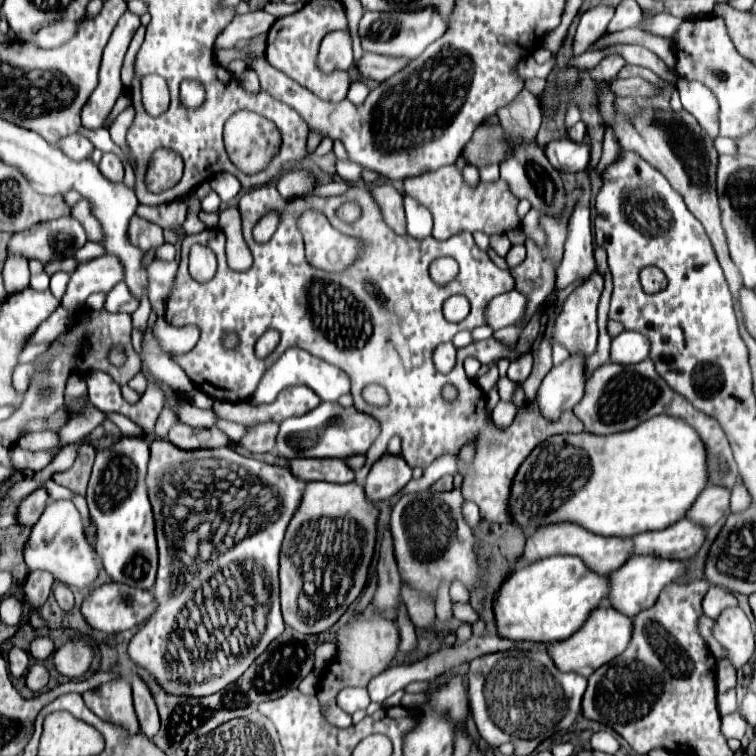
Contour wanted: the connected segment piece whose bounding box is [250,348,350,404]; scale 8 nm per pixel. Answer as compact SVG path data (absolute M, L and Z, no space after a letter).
M288 348L288 350L268 368L268 372L264 374L264 378L262 378L262 382L260 382L260 386L258 386L258 390L254 392L254 396L252 396L250 402L254 402L254 404L274 402L274 398L276 398L284 388L288 388L288 386L302 386L302 384L308 386L310 390L314 390L322 400L330 400L330 402L336 402L340 396L344 396L344 394L350 392L350 380L348 380L348 376L346 376L340 368L336 368L336 366L332 366L332 364L328 364L328 362L324 362L324 360L320 360L320 358L316 358L316 356L312 356L312 354L306 352L306 350Z

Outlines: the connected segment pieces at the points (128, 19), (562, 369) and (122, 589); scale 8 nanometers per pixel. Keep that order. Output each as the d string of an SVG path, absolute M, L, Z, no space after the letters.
M126 10L118 22L118 26L112 32L112 38L104 50L102 66L100 66L100 84L92 92L90 100L82 108L82 124L86 128L100 128L112 106L116 104L118 96L122 94L122 82L120 82L120 68L124 54L128 50L128 44L134 36L134 32L140 26L140 16Z
M570 352L568 360L554 366L538 388L538 404L546 418L556 420L564 410L572 410L584 396L584 354Z
M108 582L102 584L98 588L94 588L82 602L80 612L84 616L84 620L106 634L118 634L124 630L130 630L138 624L142 624L152 612L156 610L156 600L152 596L152 592L140 590L140 588L132 588L128 584L118 584L118 582Z

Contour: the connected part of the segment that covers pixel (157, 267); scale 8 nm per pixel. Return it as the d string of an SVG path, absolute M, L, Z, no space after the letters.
M158 258L148 266L148 294L152 308L156 310L158 316L164 316L164 308L170 296L176 268L178 268L176 262L164 262Z

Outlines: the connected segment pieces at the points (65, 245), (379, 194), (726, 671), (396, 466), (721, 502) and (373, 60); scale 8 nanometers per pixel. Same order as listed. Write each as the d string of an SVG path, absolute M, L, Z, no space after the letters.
M58 218L12 234L8 240L8 256L20 254L26 260L48 264L52 260L74 258L76 250L86 242L84 228L76 218Z
M380 184L372 188L372 196L382 208L384 222L400 236L406 234L406 218L404 218L404 206L402 206L402 194L390 186L390 184Z
M718 660L718 690L724 692L736 684L736 672L728 664L728 660Z
M384 454L380 460L376 460L370 468L370 474L366 478L364 492L370 502L388 500L390 496L398 494L412 478L412 470L406 464L402 456Z
M708 486L704 488L704 492L700 492L696 504L692 504L692 508L686 512L686 518L704 524L704 528L710 528L726 514L728 504L730 504L730 490Z
M362 54L360 60L354 62L360 76L362 78L370 78L376 82L388 80L390 76L394 76L396 72L400 72L400 68L404 68L408 64L406 58L390 58L390 56L380 56L380 54Z

